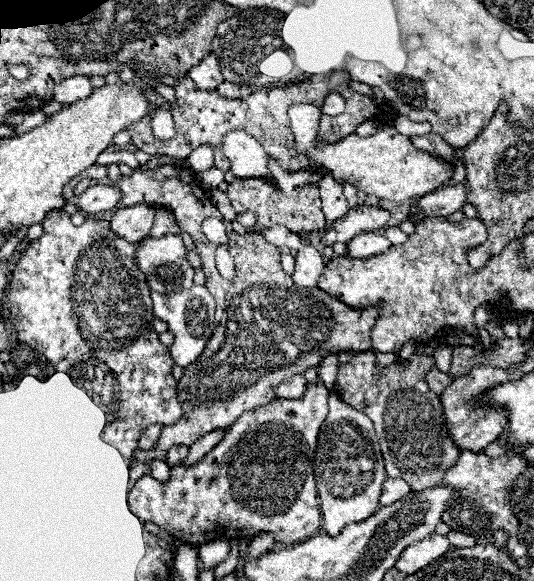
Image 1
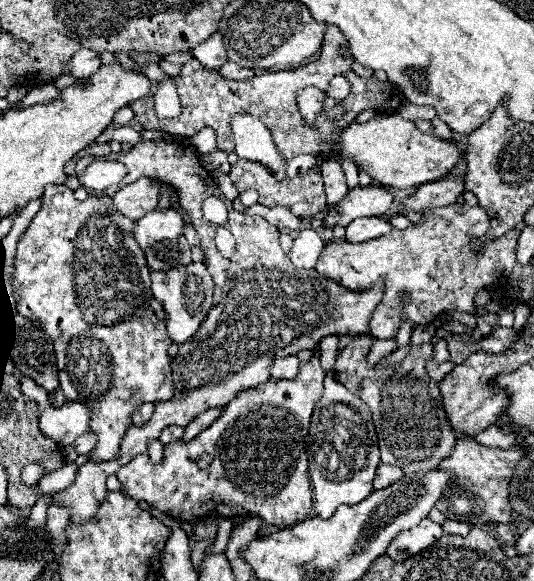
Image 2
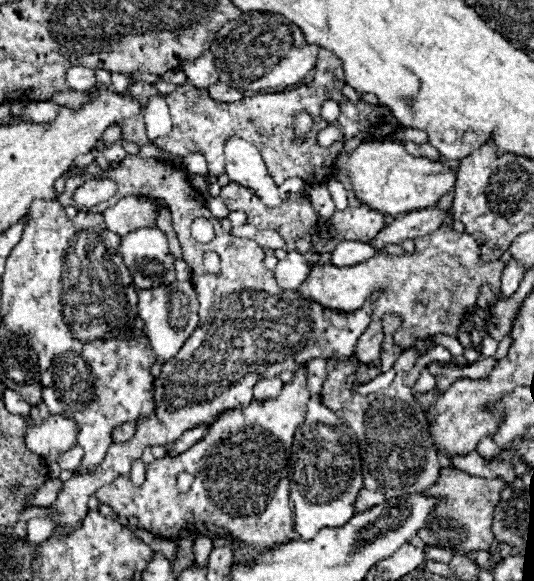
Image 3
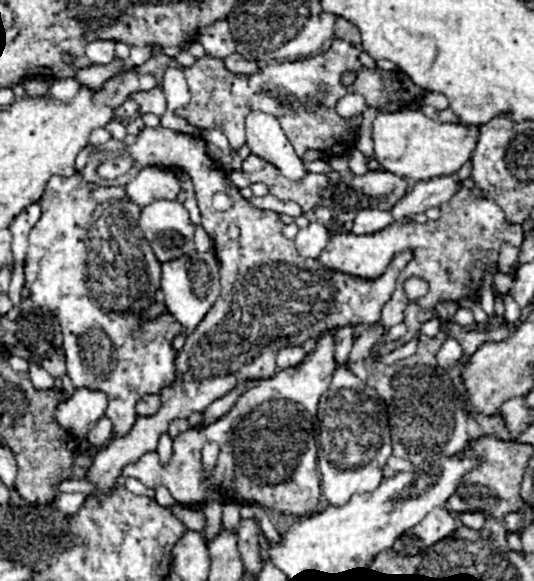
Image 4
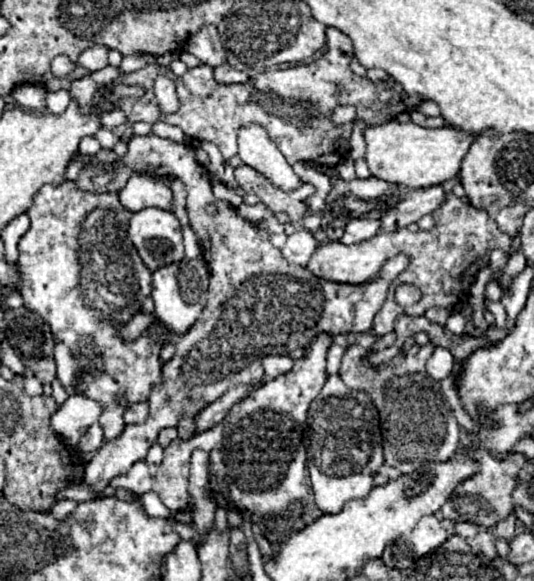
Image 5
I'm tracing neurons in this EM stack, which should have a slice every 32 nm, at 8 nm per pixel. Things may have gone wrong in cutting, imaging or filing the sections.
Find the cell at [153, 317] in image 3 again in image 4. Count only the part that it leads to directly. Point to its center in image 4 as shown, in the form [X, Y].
[191, 285]

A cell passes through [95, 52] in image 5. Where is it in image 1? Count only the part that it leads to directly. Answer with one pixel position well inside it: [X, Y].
[73, 89]

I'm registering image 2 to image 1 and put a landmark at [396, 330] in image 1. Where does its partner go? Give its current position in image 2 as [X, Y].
[394, 315]

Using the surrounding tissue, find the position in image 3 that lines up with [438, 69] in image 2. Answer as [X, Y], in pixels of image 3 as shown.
[430, 95]

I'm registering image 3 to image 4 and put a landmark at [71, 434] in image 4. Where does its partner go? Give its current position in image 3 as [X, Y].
[44, 459]

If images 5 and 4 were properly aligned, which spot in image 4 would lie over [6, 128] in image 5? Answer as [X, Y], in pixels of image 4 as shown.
[15, 120]

